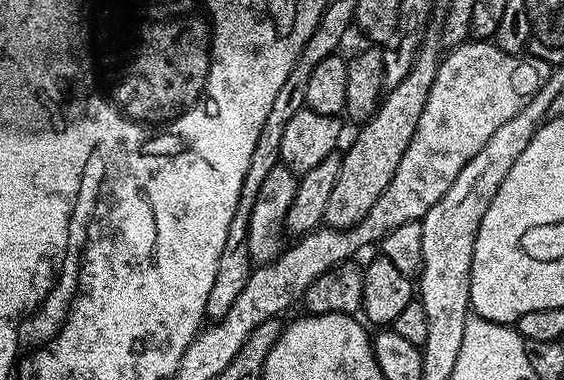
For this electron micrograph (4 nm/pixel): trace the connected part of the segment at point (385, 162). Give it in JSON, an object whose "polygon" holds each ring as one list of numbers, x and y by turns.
{"polygon":[[426,34,411,65,411,73,407,73,399,85,388,88,387,94,377,104,377,112,365,120,353,144,343,151,339,178,327,200,324,226,333,227,336,231,354,227,367,217,367,213,371,213,371,205,375,205,383,189,391,185,395,169,399,169,399,161,403,161,403,153,407,153,407,145,411,145,411,137,415,137,419,117,423,117,423,105,427,105,427,93,431,93,431,85,435,85,437,65,442,58,443,48,438,36]]}

